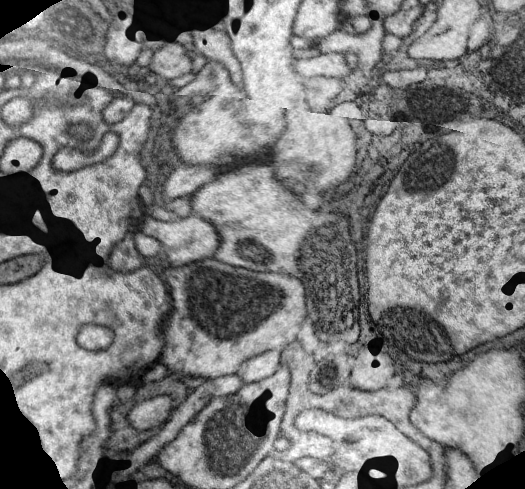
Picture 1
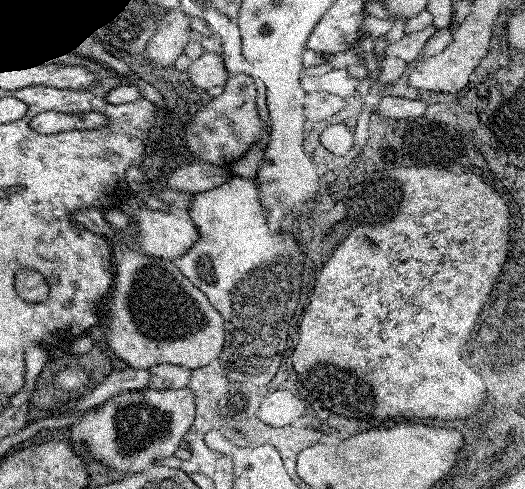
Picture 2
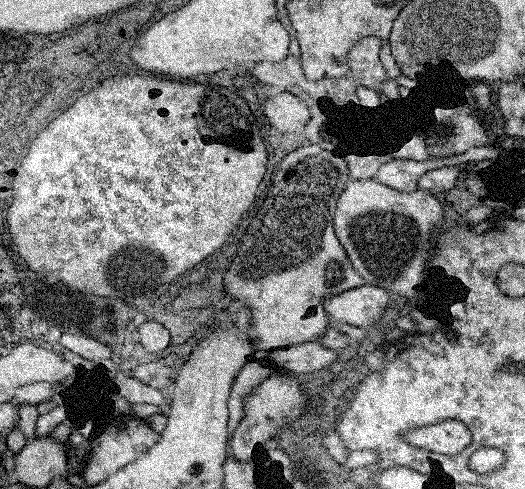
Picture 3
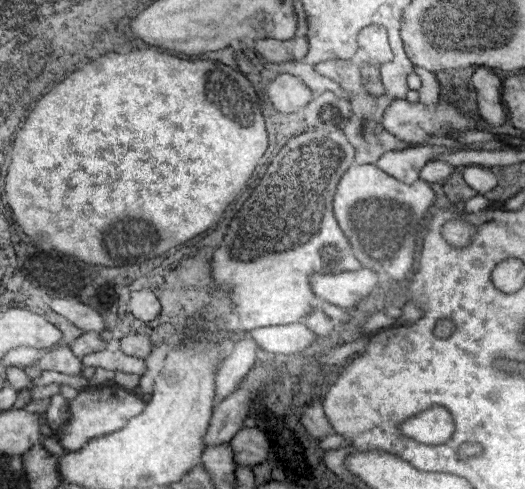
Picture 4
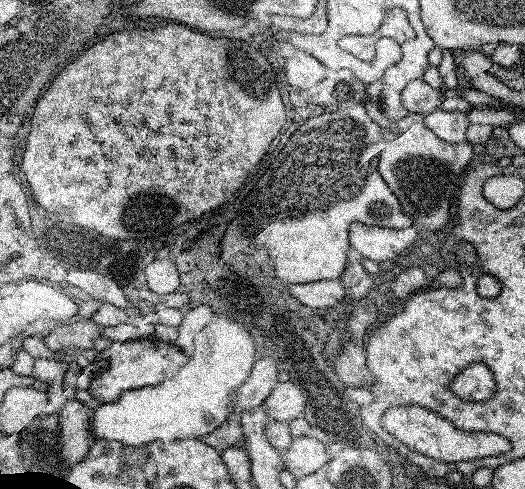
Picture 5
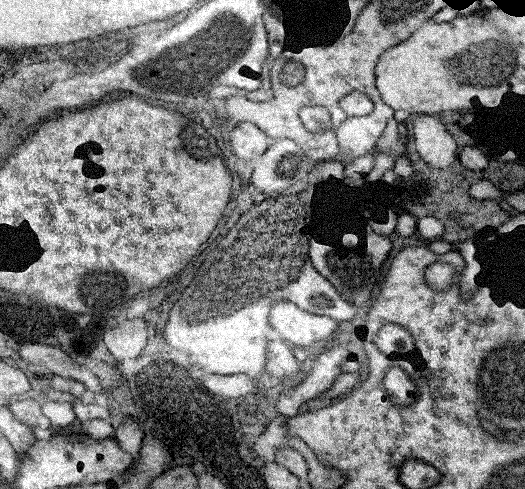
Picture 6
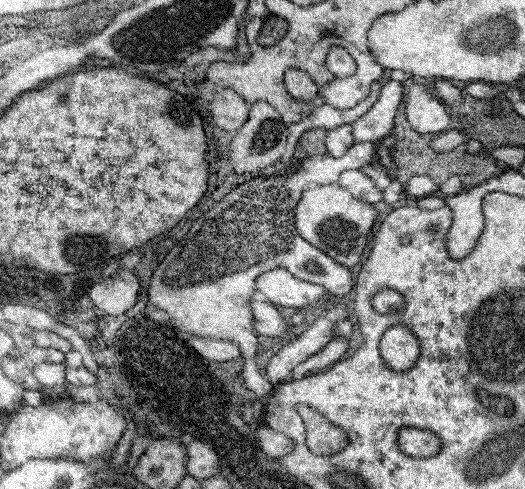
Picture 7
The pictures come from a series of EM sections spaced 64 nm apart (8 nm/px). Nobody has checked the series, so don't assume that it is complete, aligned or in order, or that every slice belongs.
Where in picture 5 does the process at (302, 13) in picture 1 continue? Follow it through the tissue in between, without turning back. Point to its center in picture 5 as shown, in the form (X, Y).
(133, 364)

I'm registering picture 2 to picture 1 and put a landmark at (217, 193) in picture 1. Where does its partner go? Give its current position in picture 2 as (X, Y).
(207, 202)

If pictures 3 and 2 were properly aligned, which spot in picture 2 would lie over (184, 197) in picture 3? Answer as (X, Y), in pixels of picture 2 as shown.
(368, 303)

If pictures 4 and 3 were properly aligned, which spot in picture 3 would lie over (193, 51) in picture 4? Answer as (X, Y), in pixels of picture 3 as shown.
(184, 77)

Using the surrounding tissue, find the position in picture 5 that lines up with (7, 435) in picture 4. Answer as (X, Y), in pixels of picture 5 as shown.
(24, 408)

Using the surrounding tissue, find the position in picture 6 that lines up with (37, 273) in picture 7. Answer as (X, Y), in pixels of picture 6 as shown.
(53, 312)

